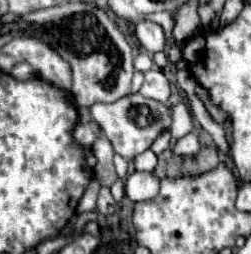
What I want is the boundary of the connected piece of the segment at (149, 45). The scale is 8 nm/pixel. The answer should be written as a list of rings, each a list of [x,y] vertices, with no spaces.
[[[146,19],[136,23],[136,39],[140,41],[140,45],[148,53],[164,51],[164,47],[166,47],[166,35],[164,35],[162,27],[158,23],[152,23],[152,21],[146,21]]]

